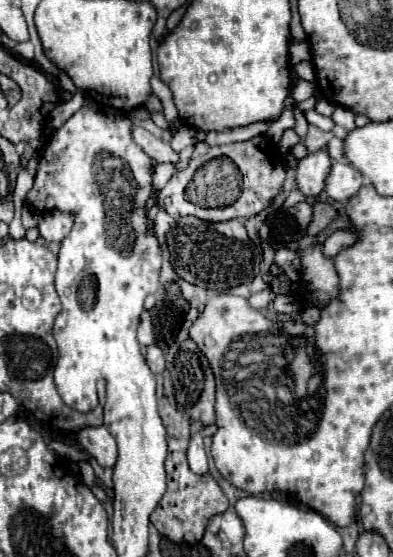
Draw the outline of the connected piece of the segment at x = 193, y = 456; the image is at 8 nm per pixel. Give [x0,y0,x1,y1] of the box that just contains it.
[188,426,216,474]

